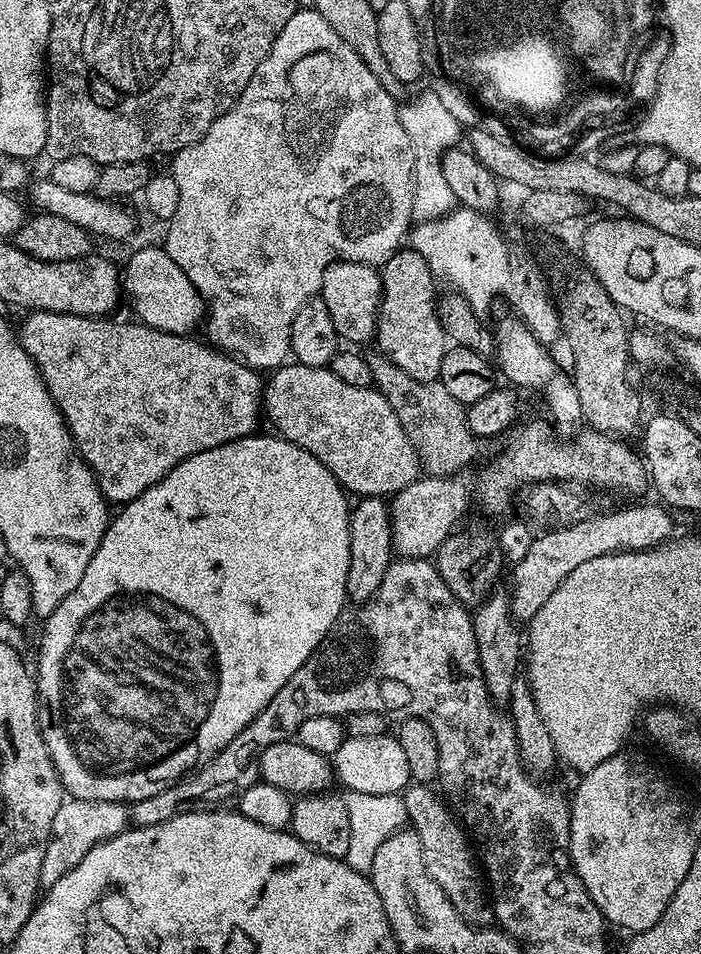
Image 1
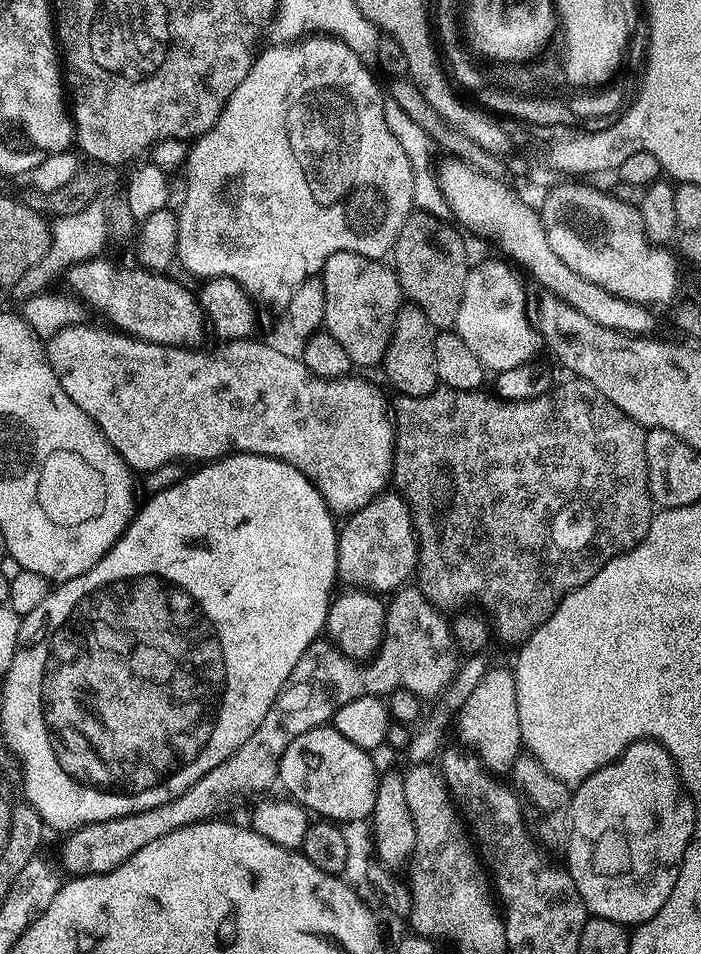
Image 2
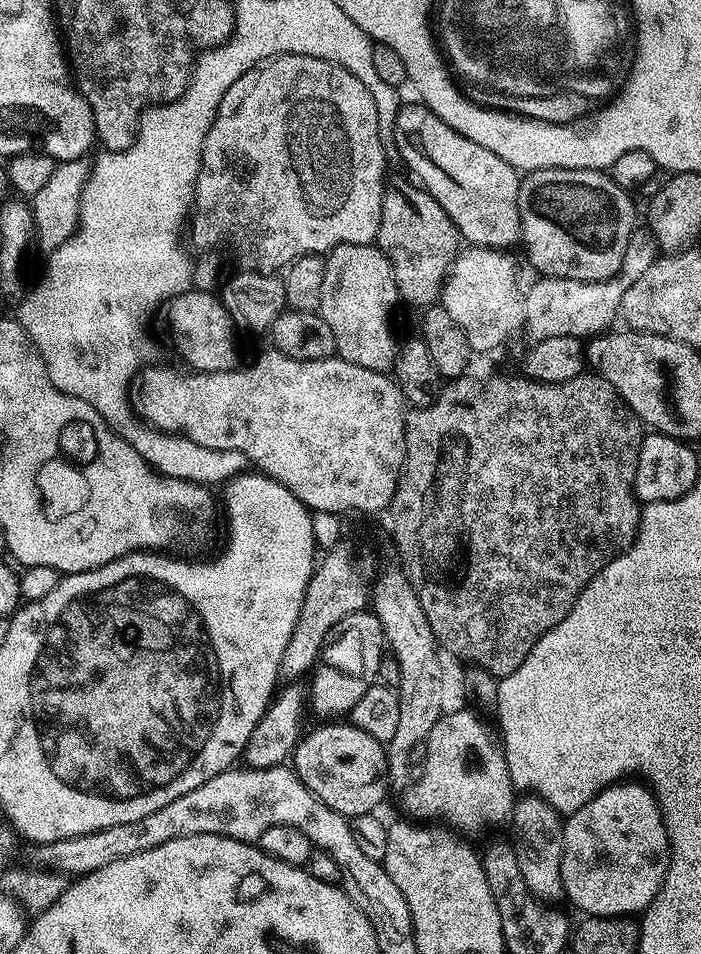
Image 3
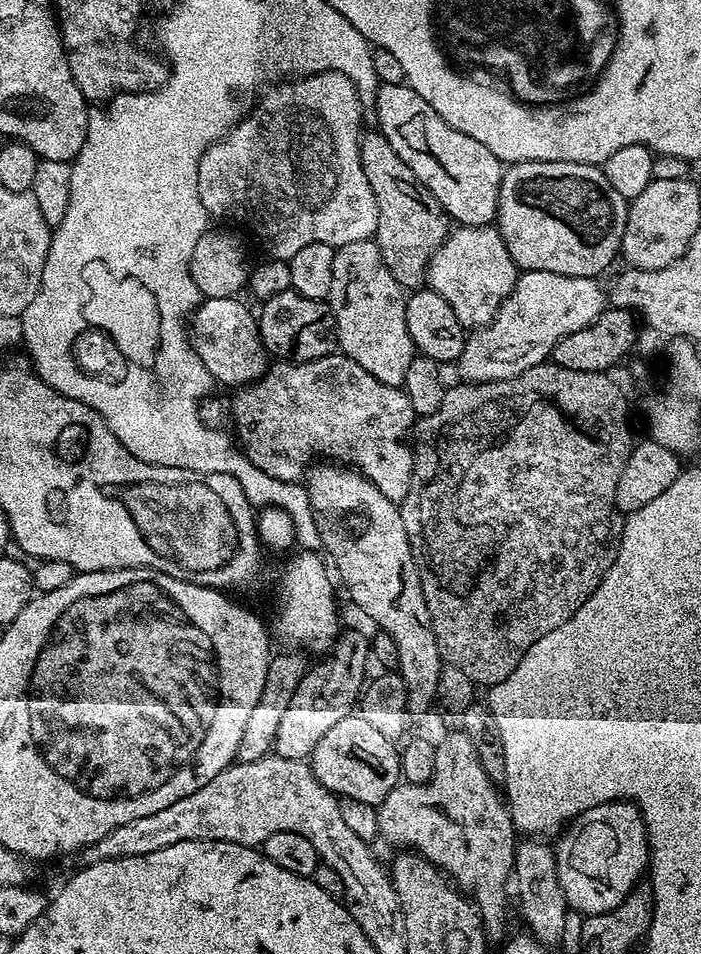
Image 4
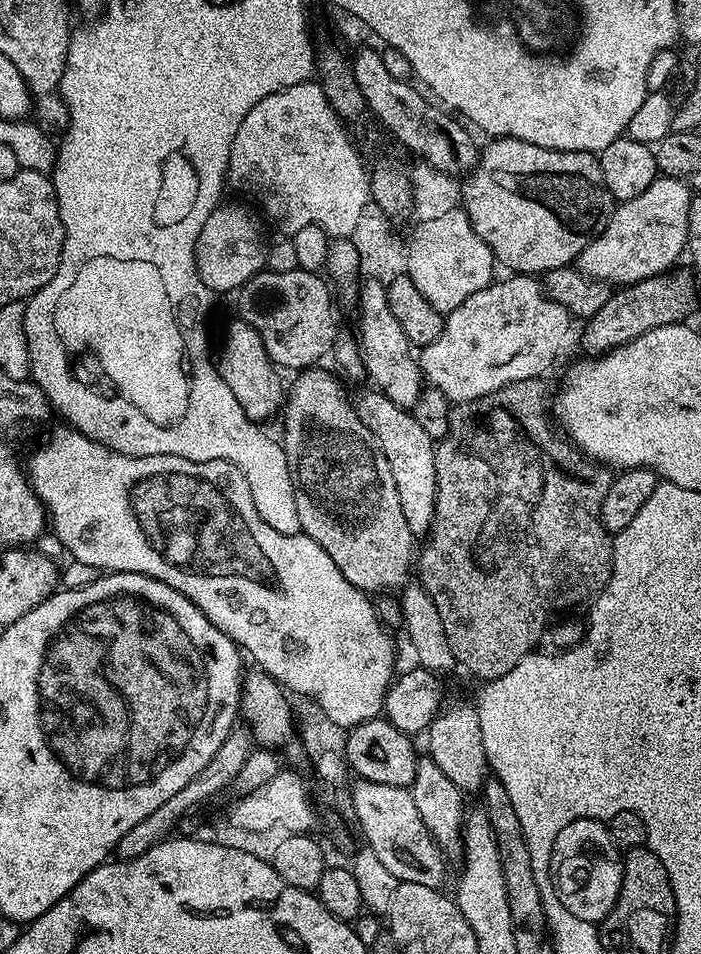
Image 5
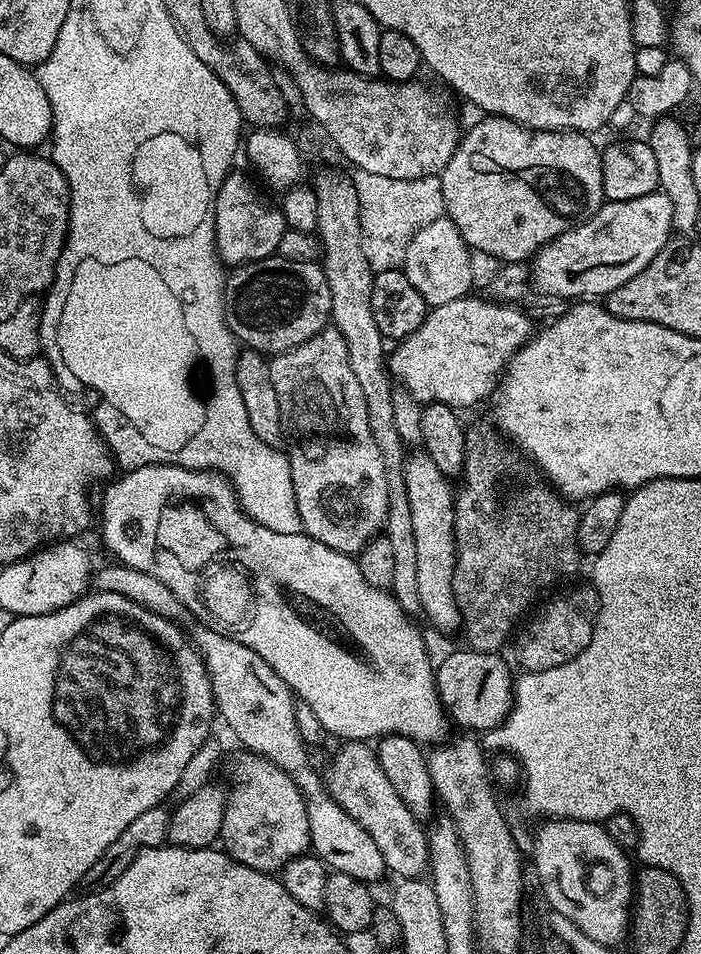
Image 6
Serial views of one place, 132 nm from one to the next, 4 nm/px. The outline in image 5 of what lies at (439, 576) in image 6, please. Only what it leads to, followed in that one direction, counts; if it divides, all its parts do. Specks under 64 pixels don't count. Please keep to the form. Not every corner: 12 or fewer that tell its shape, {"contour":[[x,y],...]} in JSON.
{"contour":[[369,390],[356,413],[388,460],[413,537],[431,529],[434,442]]}

